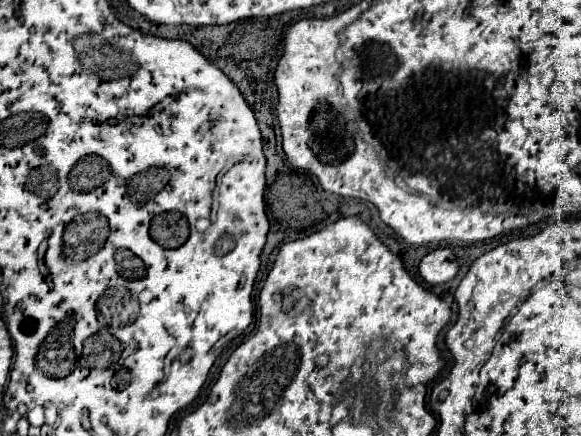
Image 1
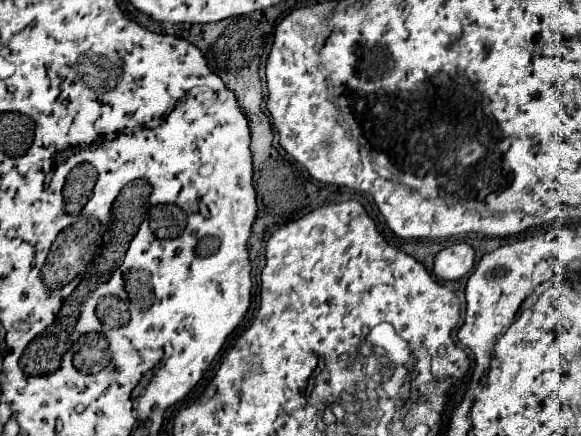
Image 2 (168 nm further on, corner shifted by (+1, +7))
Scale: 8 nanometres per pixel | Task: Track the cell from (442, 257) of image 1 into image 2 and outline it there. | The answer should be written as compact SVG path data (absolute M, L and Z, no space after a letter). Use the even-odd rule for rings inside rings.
M467 243L449 245L435 255L433 273L445 281L461 279L471 271L473 259L475 259L475 251Z

